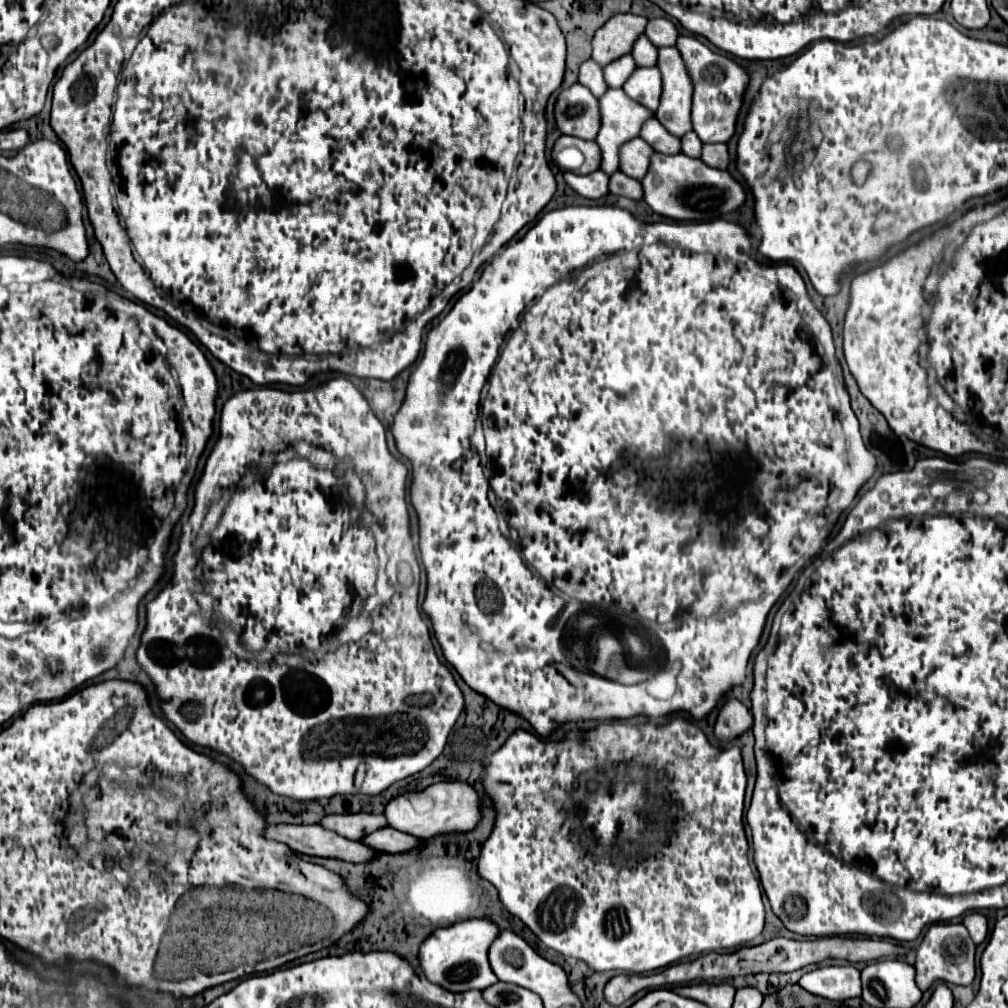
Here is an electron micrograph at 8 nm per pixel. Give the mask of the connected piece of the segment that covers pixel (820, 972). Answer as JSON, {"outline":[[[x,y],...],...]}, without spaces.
{"outline":[[[853,965],[813,969],[799,979],[799,985],[805,991],[831,1001],[861,997],[861,979],[859,971]]]}

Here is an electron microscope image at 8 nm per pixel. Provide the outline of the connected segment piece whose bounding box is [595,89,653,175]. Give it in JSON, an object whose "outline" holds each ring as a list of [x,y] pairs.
{"outline":[[[609,89],[599,99],[599,107],[601,107],[601,131],[599,131],[595,141],[597,141],[597,145],[601,147],[601,153],[603,153],[601,171],[605,171],[607,175],[613,175],[613,171],[619,169],[619,149],[621,149],[621,145],[625,145],[627,141],[639,137],[641,127],[645,125],[647,119],[653,117],[653,111],[649,111],[641,103],[629,99],[623,89]]]}

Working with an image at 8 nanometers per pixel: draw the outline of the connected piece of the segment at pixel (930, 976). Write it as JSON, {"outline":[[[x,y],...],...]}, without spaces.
{"outline":[[[939,923],[931,925],[917,949],[917,985],[921,991],[927,991],[935,983],[953,983],[953,985],[971,985],[975,979],[975,943],[969,937],[969,931],[963,925]]]}

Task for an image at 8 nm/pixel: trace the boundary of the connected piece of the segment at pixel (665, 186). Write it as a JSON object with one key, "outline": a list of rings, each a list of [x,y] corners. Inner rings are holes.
{"outline":[[[655,153],[651,159],[649,173],[641,181],[645,191],[645,203],[659,215],[675,221],[713,221],[721,215],[733,213],[739,209],[747,193],[743,185],[729,175],[729,171],[711,169],[701,159],[679,155]]]}

